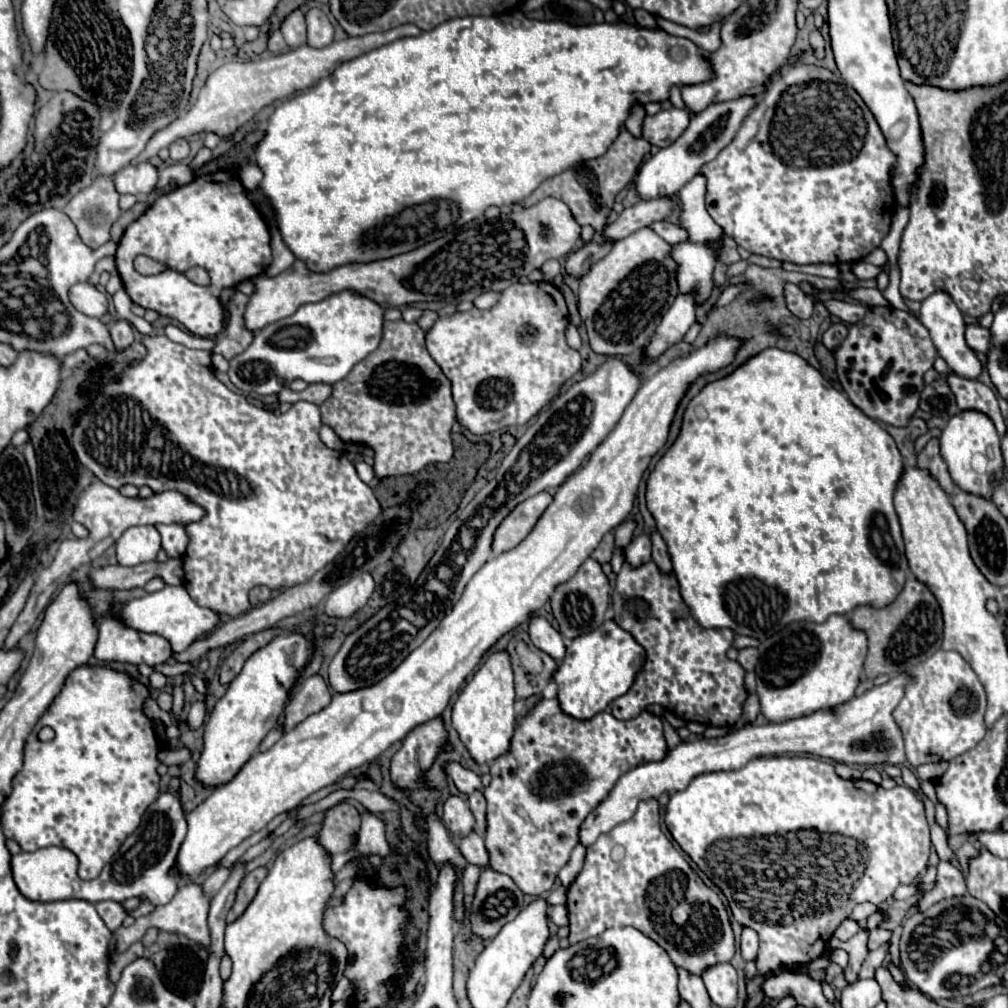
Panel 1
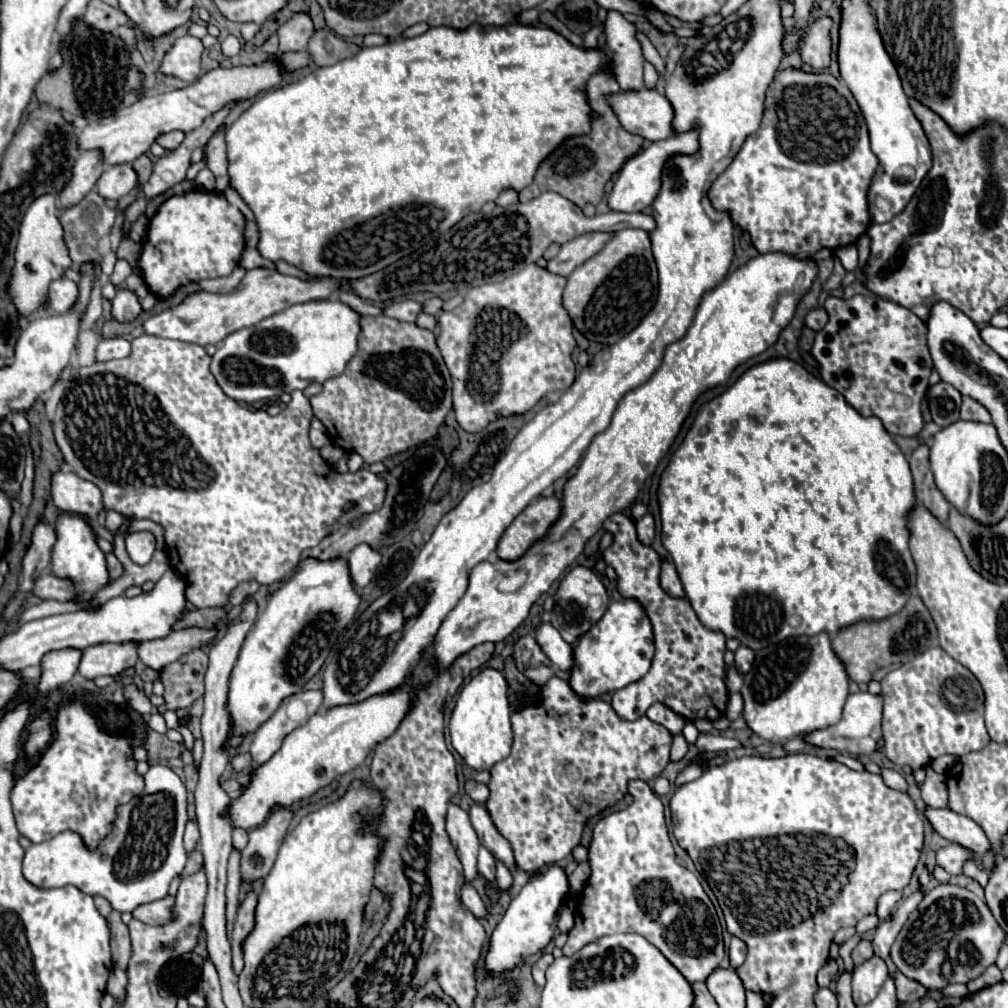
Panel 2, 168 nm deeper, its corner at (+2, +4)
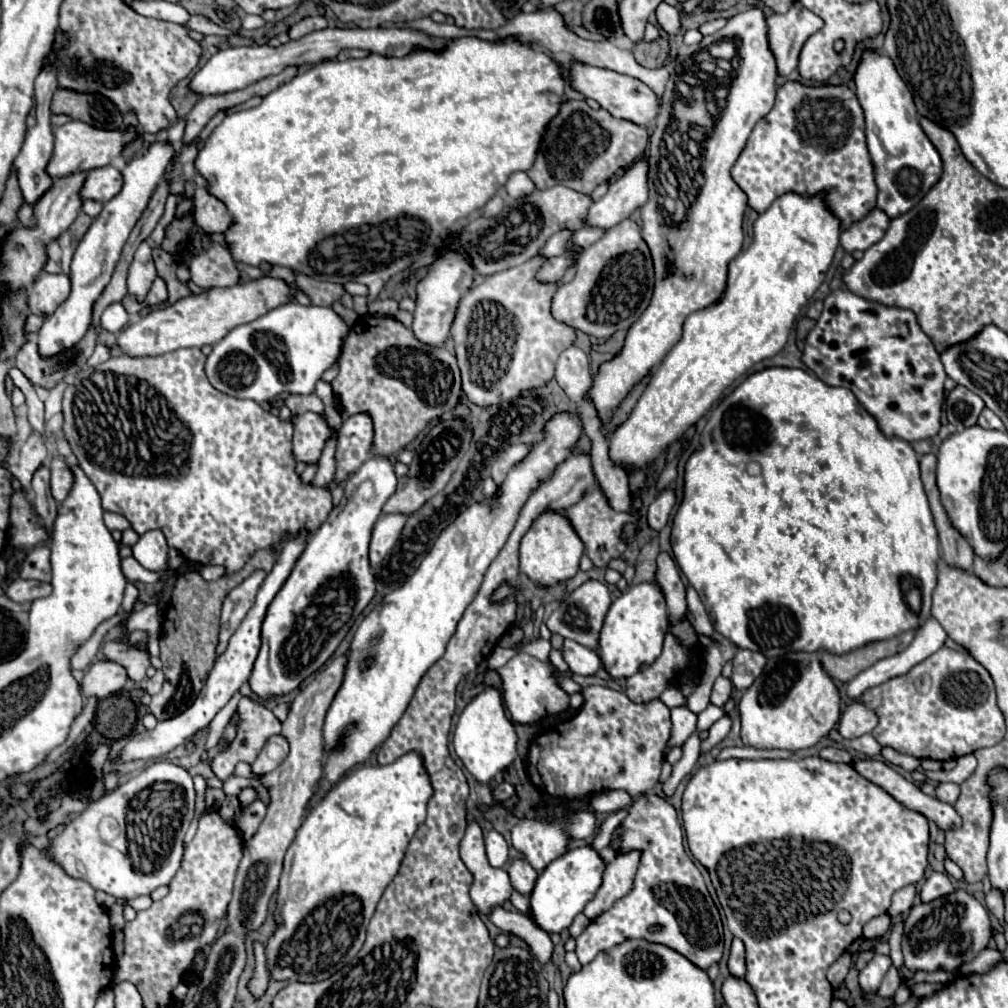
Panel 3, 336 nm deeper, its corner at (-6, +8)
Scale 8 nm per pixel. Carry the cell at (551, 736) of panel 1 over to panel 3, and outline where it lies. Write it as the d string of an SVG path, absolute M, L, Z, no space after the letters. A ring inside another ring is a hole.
M599 685L585 687L583 695L585 703L571 721L559 725L553 733L541 735L533 741L529 749L529 779L539 789L559 799L581 799L609 789L623 789L631 797L647 793L651 787L657 785L661 765L665 761L661 751L671 733L669 707L661 699L649 703L633 703L625 693Z

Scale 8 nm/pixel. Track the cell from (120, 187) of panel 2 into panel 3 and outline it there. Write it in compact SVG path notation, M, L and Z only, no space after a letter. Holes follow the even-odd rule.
M115 167L91 169L85 177L79 197L103 203L115 197L115 193L119 193L119 185L123 185L123 181L119 181L119 171Z

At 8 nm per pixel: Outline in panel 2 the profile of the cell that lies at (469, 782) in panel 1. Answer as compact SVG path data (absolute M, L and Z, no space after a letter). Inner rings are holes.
M467 779L465 781L465 791L467 791L467 795L475 801L475 803L485 803L487 801L487 797L489 797L489 789L483 785L483 783L475 783L473 779Z

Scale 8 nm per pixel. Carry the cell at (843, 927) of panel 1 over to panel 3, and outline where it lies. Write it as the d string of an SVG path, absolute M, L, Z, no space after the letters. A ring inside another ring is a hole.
M879 915L875 919L871 919L865 927L863 927L863 937L877 937L877 935L885 935L891 929L891 917Z

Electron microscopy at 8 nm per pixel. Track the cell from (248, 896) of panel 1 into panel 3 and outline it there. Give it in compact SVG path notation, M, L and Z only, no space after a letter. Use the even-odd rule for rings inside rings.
M257 943L255 945L255 957L257 957L257 969L255 969L255 977L251 979L249 983L249 989L253 995L263 995L265 989L267 989L267 967L265 967L265 951L263 951L263 945Z

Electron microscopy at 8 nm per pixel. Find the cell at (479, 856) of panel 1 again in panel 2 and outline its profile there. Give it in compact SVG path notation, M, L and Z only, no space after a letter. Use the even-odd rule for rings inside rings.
M497 861L495 865L497 865L497 885L499 885L499 889L507 891L507 889L511 887L511 883L513 883L513 879L511 879L511 873L509 873L509 869L505 867L505 863Z

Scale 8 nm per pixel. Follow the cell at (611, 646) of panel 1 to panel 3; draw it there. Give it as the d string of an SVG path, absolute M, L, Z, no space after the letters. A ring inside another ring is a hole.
M645 581L629 587L627 593L613 601L601 629L599 657L603 661L603 667L615 679L635 675L639 669L651 665L651 661L659 657L667 631L669 631L667 603L659 585L655 581L651 583Z

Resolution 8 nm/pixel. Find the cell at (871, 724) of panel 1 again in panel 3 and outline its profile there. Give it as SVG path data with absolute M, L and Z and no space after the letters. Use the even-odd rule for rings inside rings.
M855 701L845 709L839 723L839 733L843 739L855 739L865 733L871 733L875 725L877 725L875 713L871 713L861 701Z

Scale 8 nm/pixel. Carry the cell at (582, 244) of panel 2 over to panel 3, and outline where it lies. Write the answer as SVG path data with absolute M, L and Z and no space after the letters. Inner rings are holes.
M563 253L563 257L551 257L551 259L547 259L547 261L541 265L541 269L535 273L535 279L537 279L539 283L557 283L557 281L561 281L565 269L567 269L571 263L573 263L571 253Z

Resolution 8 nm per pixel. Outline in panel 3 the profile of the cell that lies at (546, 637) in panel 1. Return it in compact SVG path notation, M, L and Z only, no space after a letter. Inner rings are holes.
M569 639L563 645L563 657L575 675L595 675L601 669L601 659L593 649Z

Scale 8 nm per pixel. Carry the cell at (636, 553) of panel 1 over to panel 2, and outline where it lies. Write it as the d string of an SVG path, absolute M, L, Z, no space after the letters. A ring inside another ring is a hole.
M647 513L635 525L637 525L637 537L639 537L639 541L643 545L651 545L653 537L655 537L655 521L653 521L653 517Z

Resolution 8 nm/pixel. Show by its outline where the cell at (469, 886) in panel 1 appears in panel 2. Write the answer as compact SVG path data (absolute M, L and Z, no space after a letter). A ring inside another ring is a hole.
M465 883L463 885L463 889L461 889L461 899L463 899L463 903L471 909L471 913L479 919L479 917L485 917L485 905L483 905L483 899L479 897L479 893L475 891L475 887L473 885L469 885L469 883Z

